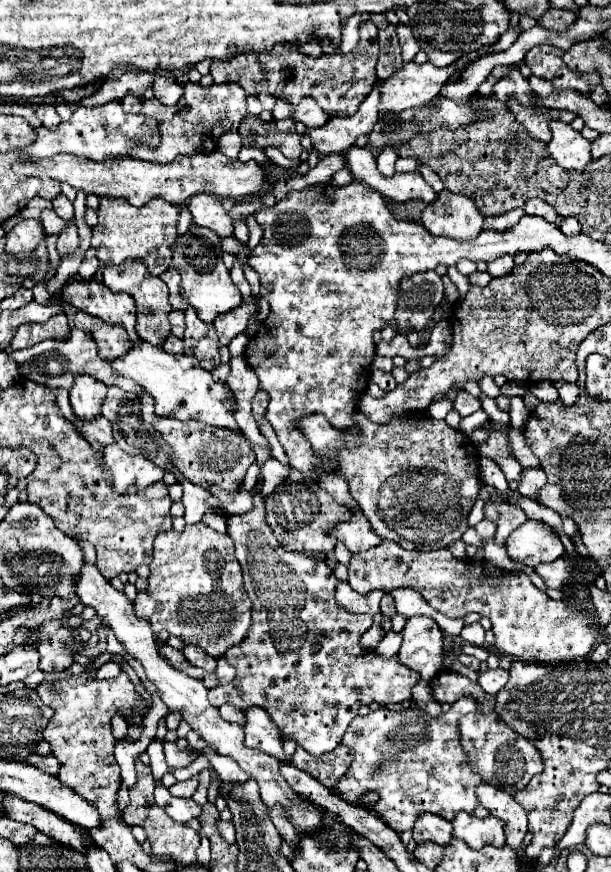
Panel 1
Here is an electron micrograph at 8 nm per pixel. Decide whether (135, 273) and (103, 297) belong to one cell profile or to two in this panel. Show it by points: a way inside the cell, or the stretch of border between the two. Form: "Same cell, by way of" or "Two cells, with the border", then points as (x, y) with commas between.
Two cells, with the border (103, 283), (112, 292), (125, 292), (134, 299), (136, 330), (137, 335), (140, 335), (141, 341)

